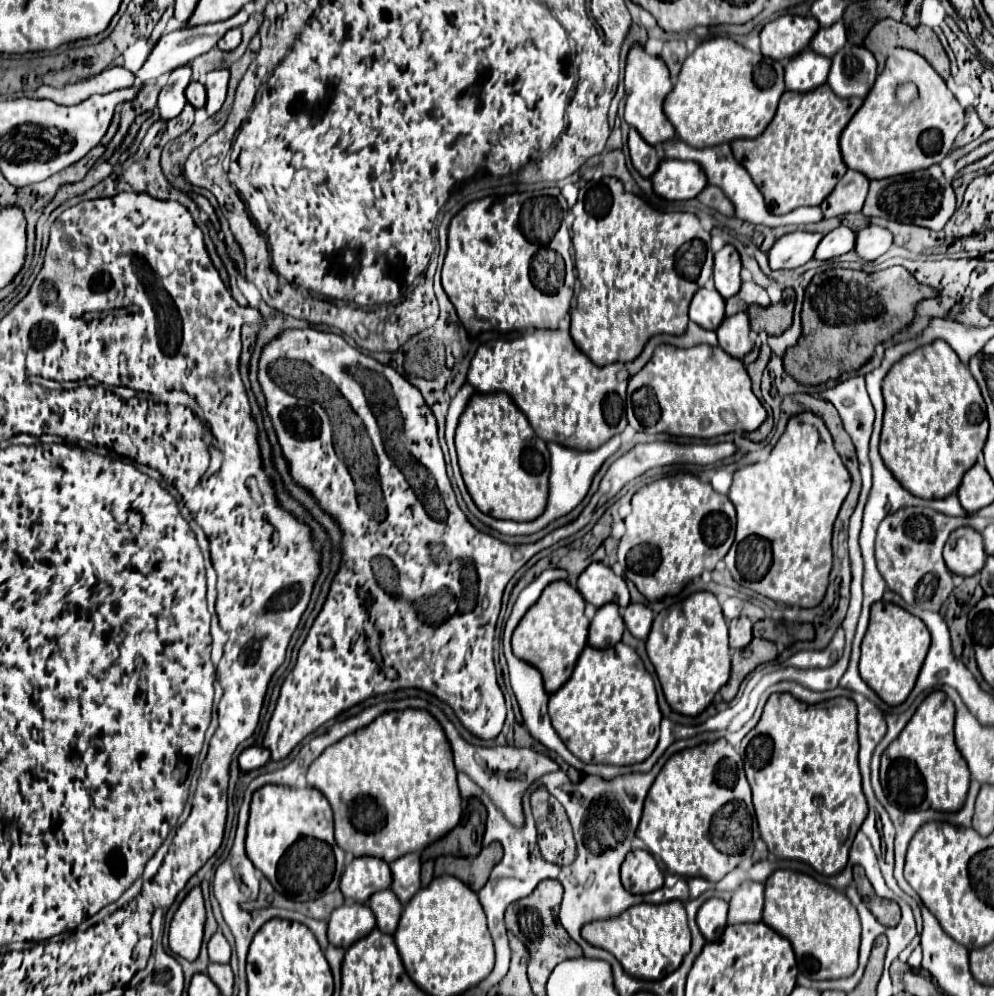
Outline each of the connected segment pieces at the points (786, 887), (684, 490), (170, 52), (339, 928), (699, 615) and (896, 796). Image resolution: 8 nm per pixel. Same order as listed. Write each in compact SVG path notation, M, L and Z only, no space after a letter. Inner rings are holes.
M776 870L766 880L766 904L762 920L790 940L798 970L810 980L830 980L854 974L858 968L860 918L844 892L816 882L812 876Z
M678 474L640 488L632 496L632 512L624 518L624 522L626 534L618 544L618 564L622 564L624 576L634 582L638 592L648 602L656 602L666 596L680 594L692 578L700 576L704 570L714 570L716 562L728 554L734 542L736 510L728 496L714 492L710 484L700 482L692 474Z
M242 8L238 14L234 14L234 16L228 18L228 20L222 20L222 22L202 24L202 26L184 26L184 28L180 28L180 30L176 30L176 32L164 34L164 36L158 40L158 44L154 46L154 50L150 52L150 56L146 58L146 62L142 64L142 68L134 72L134 76L136 76L142 84L152 84L152 82L156 82L160 76L170 74L174 68L186 66L186 64L188 64L190 60L194 60L196 56L206 54L208 50L212 50L212 48L218 44L218 40L226 34L226 30L230 30L230 28L234 28L234 26L242 26L246 20L248 20L248 12Z
M344 904L336 908L328 920L328 938L332 946L350 948L376 928L372 910L364 904Z
M696 592L682 604L662 610L654 618L646 640L646 652L662 684L664 698L674 712L684 716L698 716L704 712L716 692L728 682L728 650L728 624L716 596L710 592Z
M936 690L924 698L900 736L884 750L880 764L880 782L888 800L902 810L934 808L938 812L958 812L964 806L970 786L970 770L954 742L954 704L942 690Z

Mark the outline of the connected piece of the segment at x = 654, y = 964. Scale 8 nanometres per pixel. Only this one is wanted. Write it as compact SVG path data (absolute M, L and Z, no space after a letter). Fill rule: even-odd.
M680 900L664 904L638 904L616 918L590 922L582 928L582 938L592 946L614 954L630 976L642 980L666 978L666 974L672 974L690 952L690 930L686 924L686 910Z

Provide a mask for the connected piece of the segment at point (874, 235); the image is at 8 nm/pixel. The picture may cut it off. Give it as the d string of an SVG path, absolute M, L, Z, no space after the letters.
M870 224L856 232L856 248L854 250L866 262L880 258L884 252L888 252L890 246L892 246L892 234L886 228Z

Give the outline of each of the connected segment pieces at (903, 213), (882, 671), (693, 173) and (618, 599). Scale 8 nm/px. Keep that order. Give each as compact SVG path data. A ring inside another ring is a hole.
M934 164L920 172L892 176L884 180L872 180L862 214L864 216L884 216L886 220L894 220L902 224L916 224L928 230L942 230L944 224L954 214L954 210L956 210L954 190L942 176L940 164Z
M876 602L870 614L870 626L862 640L860 656L860 676L862 680L890 706L902 704L922 668L922 662L930 648L930 632L926 624L890 602Z
M662 158L650 182L654 192L664 200L690 200L702 192L706 176L696 162Z
M592 562L578 578L578 592L584 596L586 602L600 608L608 602L626 608L630 604L630 594L624 578L616 576L612 568L604 566L602 562Z

